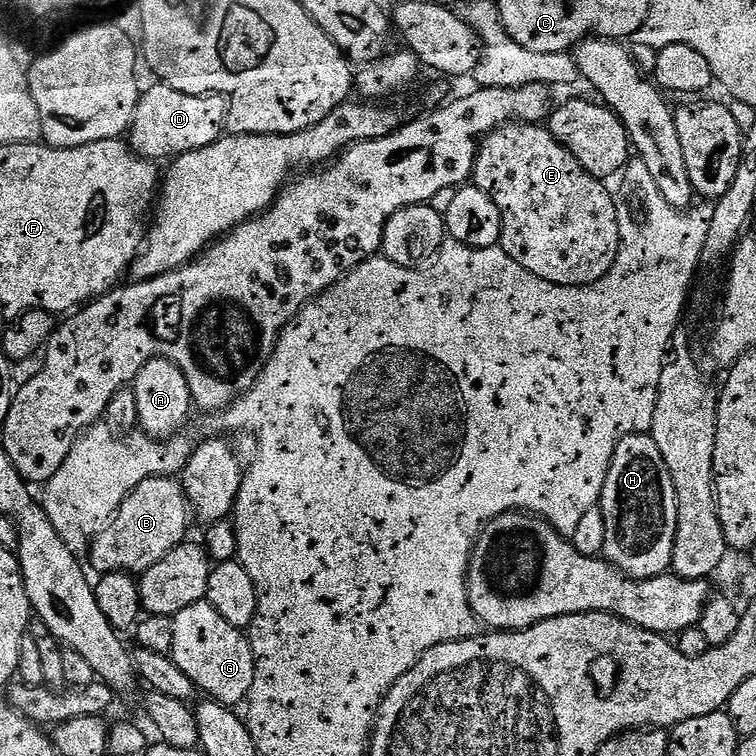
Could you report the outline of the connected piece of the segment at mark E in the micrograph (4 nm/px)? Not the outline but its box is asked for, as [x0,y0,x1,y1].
[472,122,620,288]

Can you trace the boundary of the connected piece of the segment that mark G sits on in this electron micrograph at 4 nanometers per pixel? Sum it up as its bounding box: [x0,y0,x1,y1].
[172,599,256,706]

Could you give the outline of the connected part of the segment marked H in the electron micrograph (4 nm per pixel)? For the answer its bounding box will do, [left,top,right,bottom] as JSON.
[598,435,678,581]

